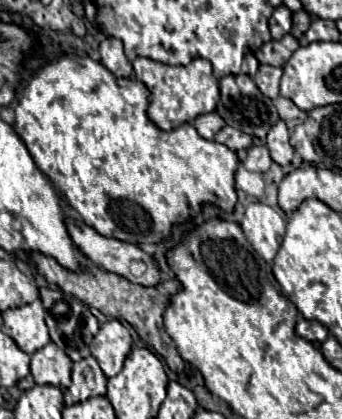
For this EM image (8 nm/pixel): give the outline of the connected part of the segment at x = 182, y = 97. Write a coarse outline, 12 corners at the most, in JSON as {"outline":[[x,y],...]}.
{"outline":[[134,59],[148,117],[170,131],[210,113],[218,79],[206,59],[172,67]]}

